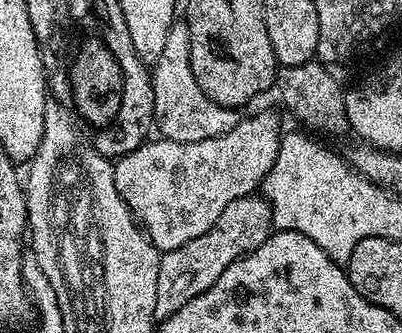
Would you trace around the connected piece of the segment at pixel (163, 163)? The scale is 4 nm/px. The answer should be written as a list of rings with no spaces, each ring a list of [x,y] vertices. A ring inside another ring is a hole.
[[[257,112],[246,120],[245,117],[238,119],[237,125],[219,138],[207,138],[203,142],[150,139],[113,164],[115,190],[119,190],[125,205],[137,217],[138,224],[144,228],[157,251],[162,254],[170,252],[183,246],[183,242],[191,242],[191,238],[199,238],[199,234],[207,234],[207,230],[219,222],[219,214],[227,210],[230,202],[235,202],[235,198],[254,195],[262,187],[265,175],[277,157],[282,132],[281,120],[275,113]]]

